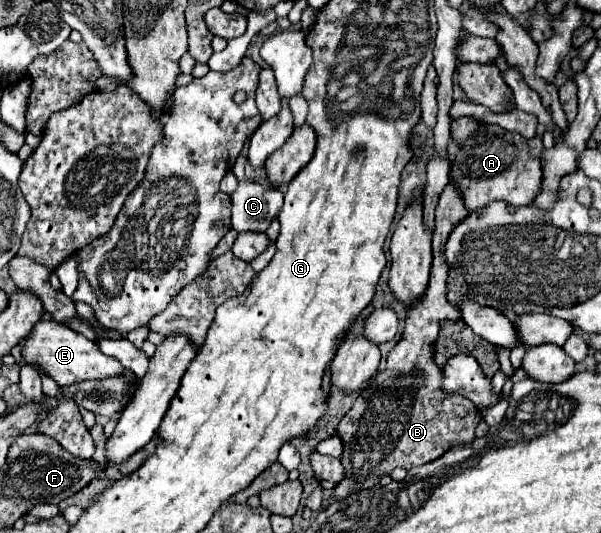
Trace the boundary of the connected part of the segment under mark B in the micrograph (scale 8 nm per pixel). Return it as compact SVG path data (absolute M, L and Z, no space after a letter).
M449 181L449 185L443 189L443 193L439 197L439 203L437 203L437 209L435 209L433 265L431 265L431 279L429 279L427 293L425 293L423 301L419 301L419 305L415 305L415 309L411 309L411 313L407 313L403 337L391 349L391 353L387 355L385 371L377 373L371 379L371 383L355 399L349 413L337 425L337 435L343 441L341 463L345 467L345 475L333 489L335 499L345 499L351 493L359 493L359 491L365 491L365 489L371 489L371 487L379 485L381 477L389 475L395 467L413 469L417 465L425 465L425 463L435 461L437 457L441 457L447 449L451 449L455 445L461 445L461 443L471 443L475 439L475 427L481 421L479 409L471 401L461 397L459 393L445 393L441 389L443 373L433 363L433 357L431 357L431 345L435 343L435 337L439 333L439 323L443 319L461 319L459 317L461 313L453 305L447 305L447 299L445 299L447 261L443 257L443 245L447 241L447 233L451 233L451 229L461 221L461 217L467 217L467 213L469 211L467 211L467 207L463 203L463 195L461 195L459 185L455 185L455 181Z

